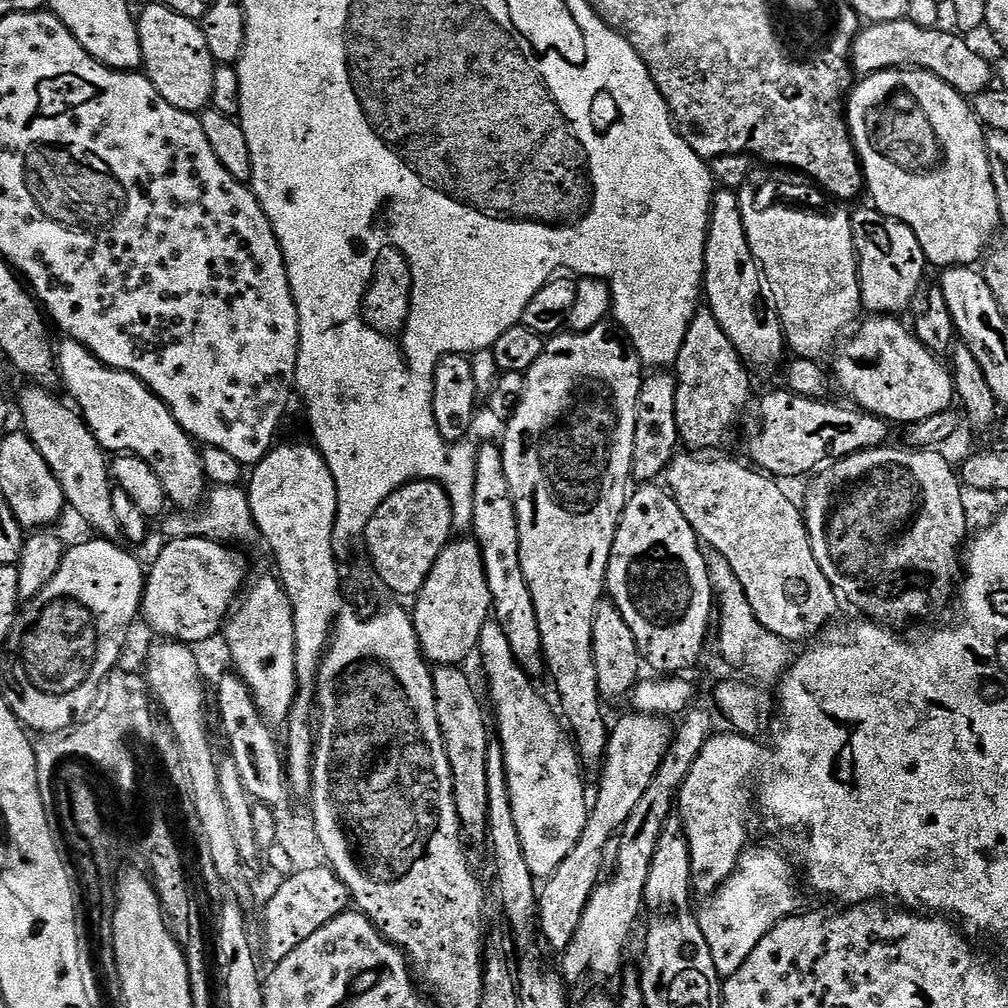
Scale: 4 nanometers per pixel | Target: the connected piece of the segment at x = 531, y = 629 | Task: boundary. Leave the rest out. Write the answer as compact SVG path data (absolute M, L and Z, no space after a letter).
M481 443L476 450L474 522L471 535L482 550L482 562L486 566L486 582L492 595L495 623L500 624L506 634L506 642L510 642L510 650L514 650L514 658L518 666L522 666L524 673L533 678L539 678L540 675L543 677L546 665L542 634L538 630L534 598L530 598L530 586L526 586L526 574L522 574L518 518L510 494L510 482L506 482L506 470L499 443Z

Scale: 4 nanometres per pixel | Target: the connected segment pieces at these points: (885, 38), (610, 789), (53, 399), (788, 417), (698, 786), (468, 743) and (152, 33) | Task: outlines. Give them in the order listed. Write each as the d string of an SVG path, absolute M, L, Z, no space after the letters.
M907 18L869 23L861 27L852 44L852 71L866 77L873 76L875 72L885 72L887 68L918 68L921 72L942 78L942 82L949 84L961 96L974 97L993 83L993 65L988 65L983 54L975 52L964 41L967 39L963 35L944 31L943 27L914 26L914 22Z
M630 712L630 715L622 717L617 724L613 725L609 733L607 754L602 765L602 778L598 796L592 804L587 824L583 827L583 832L579 836L579 841L575 844L574 850L563 859L559 864L558 870L543 883L537 899L537 921L538 930L541 937L558 952L567 951L574 934L578 930L578 924L581 921L582 914L585 912L585 906L592 897L593 891L601 883L605 864L606 845L610 838L619 835L630 814L638 806L639 799L646 790L649 789L657 770L661 768L661 763L667 759L671 751L672 738L674 730L665 717L646 715L644 713Z
M24 386L20 392L20 416L24 419L22 425L23 431L34 442L34 446L38 446L38 450L42 454L42 458L46 458L46 462L50 466L50 470L54 470L54 478L58 478L58 482L62 486L62 494L64 495L67 507L72 508L90 524L103 539L115 541L120 536L120 527L118 526L118 518L114 518L114 506L112 505L112 494L114 485L110 475L110 460L106 455L100 443L94 438L94 434L84 422L84 417L80 415L75 407L63 404L55 395L55 391L41 388L39 386Z
M787 390L766 393L760 404L760 429L748 444L751 463L776 478L804 476L807 472L815 473L829 462L889 443L889 421L855 406L843 408L832 403L795 396Z
M713 734L706 742L706 746L702 746L702 754L698 754L698 758L694 758L694 766L690 766L690 774L686 774L684 785L680 787L678 793L678 816L684 825L684 833L688 839L690 846L690 866L692 867L692 887L697 893L711 894L713 893L724 880L731 875L735 870L736 863L739 856L743 854L745 848L749 846L750 839L748 839L748 823L752 820L752 800L754 804L754 792L748 789L748 783L756 776L756 771L760 768L760 748L756 745L757 741L751 736L744 736L739 734L731 734L732 736L720 736L720 734Z
M441 664L432 668L432 681L438 706L438 724L442 726L446 758L450 758L450 770L454 778L454 802L460 827L469 841L483 841L488 834L486 754L490 743L490 720L484 717L480 696L464 670L454 664Z
M156 2L138 12L136 29L142 46L143 71L158 94L162 94L170 106L183 112L199 114L205 111L212 103L218 65L206 46L206 38L202 38L199 23L167 8L162 2Z

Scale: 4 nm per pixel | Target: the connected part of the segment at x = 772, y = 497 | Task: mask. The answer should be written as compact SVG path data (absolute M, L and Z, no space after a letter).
M677 455L668 467L666 481L701 545L718 550L730 562L730 570L738 574L763 628L789 642L819 637L835 618L841 601L814 558L801 505L795 504L771 475L747 463L703 460L700 456Z

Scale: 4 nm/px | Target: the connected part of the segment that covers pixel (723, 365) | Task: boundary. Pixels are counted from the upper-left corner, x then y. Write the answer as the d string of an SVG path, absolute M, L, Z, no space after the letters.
M697 310L674 365L676 417L685 449L716 448L727 438L752 396L752 380L747 371L745 361L740 359L734 342L726 338L726 330L722 330L718 318L714 318L711 310Z

